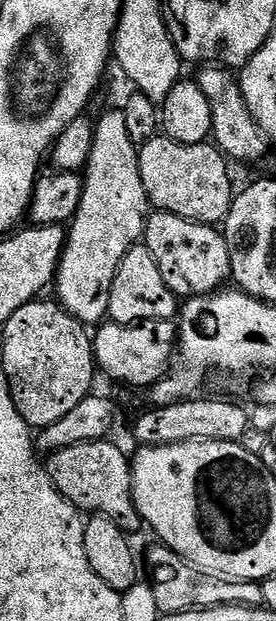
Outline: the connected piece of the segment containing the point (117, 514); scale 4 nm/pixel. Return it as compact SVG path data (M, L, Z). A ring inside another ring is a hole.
M110 439L97 442L81 442L77 446L62 448L46 457L45 467L53 486L74 508L84 514L107 516L116 520L121 530L134 534L144 527L143 519L135 508L133 490L135 483L131 477L131 460Z

